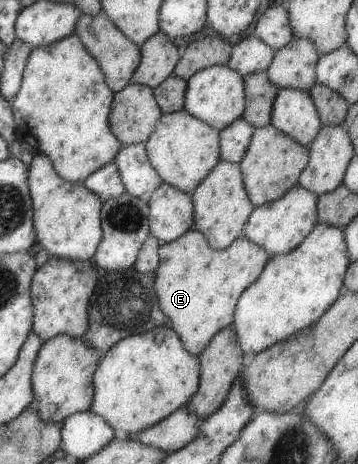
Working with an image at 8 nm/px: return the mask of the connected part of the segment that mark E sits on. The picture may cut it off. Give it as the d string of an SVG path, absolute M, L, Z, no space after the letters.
M197 230L186 231L173 241L160 243L158 249L159 263L153 279L154 292L160 310L169 321L168 326L176 333L186 351L191 355L198 356L220 329L231 326L240 295L244 289L256 281L269 257L260 245L254 245L243 234L236 237L231 245L222 250L212 249Z

